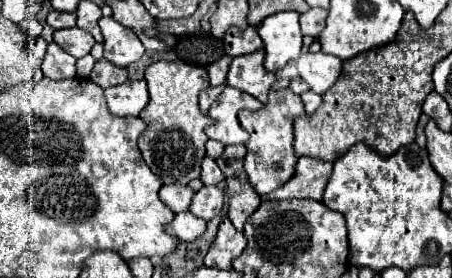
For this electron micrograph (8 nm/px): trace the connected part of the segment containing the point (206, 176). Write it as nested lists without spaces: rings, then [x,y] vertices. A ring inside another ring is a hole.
[[[211,157],[203,159],[203,163],[201,163],[201,181],[205,185],[219,185],[219,183],[225,181],[225,177],[223,177],[221,169],[217,167],[215,159],[211,159]]]

